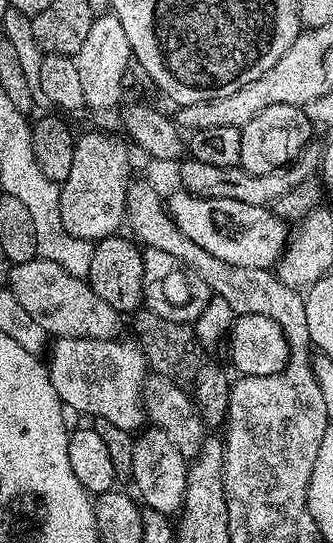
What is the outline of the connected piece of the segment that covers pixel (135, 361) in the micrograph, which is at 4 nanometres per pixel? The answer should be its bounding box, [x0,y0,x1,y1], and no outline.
[46,337,149,433]

